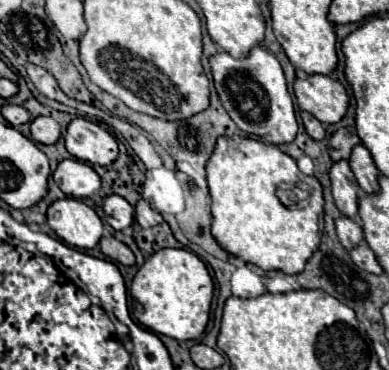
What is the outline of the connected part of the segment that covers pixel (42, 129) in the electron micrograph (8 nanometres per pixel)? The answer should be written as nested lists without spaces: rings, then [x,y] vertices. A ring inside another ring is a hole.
[[[38,116],[30,124],[32,140],[40,144],[56,144],[60,138],[60,124],[50,116]]]

